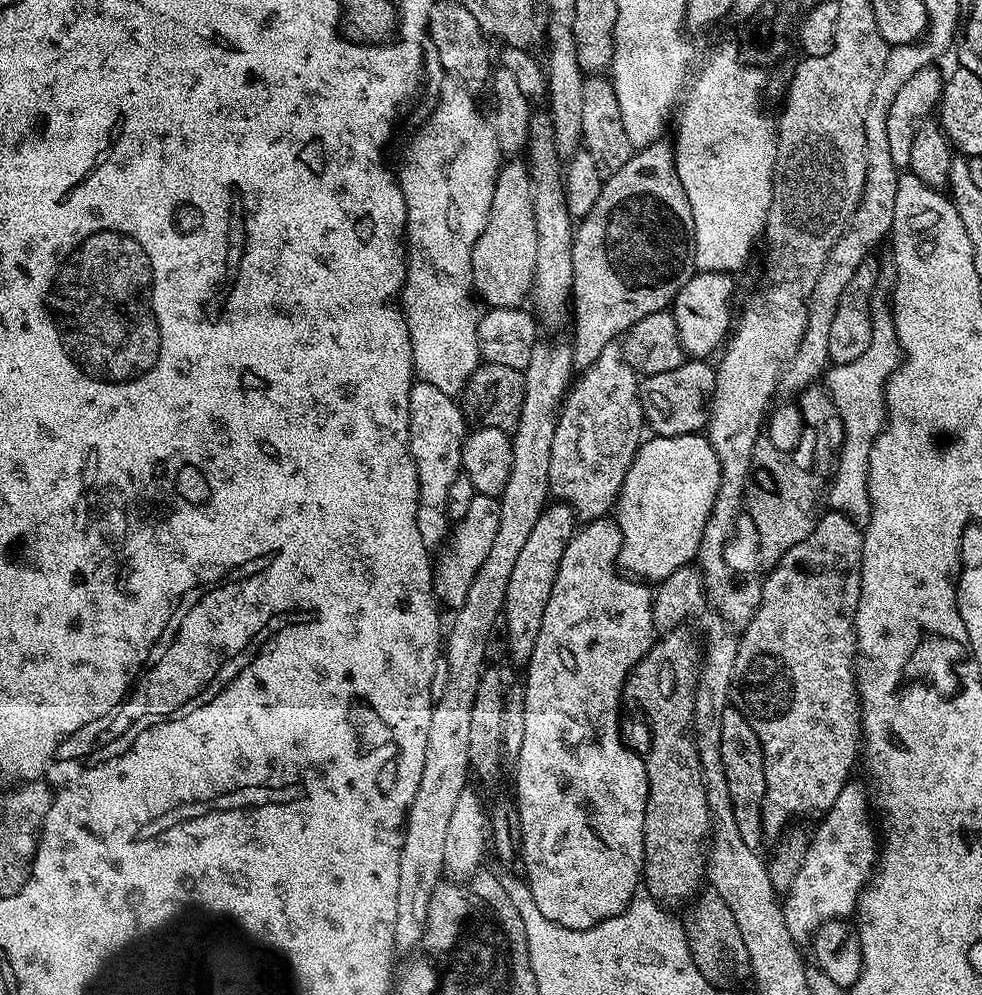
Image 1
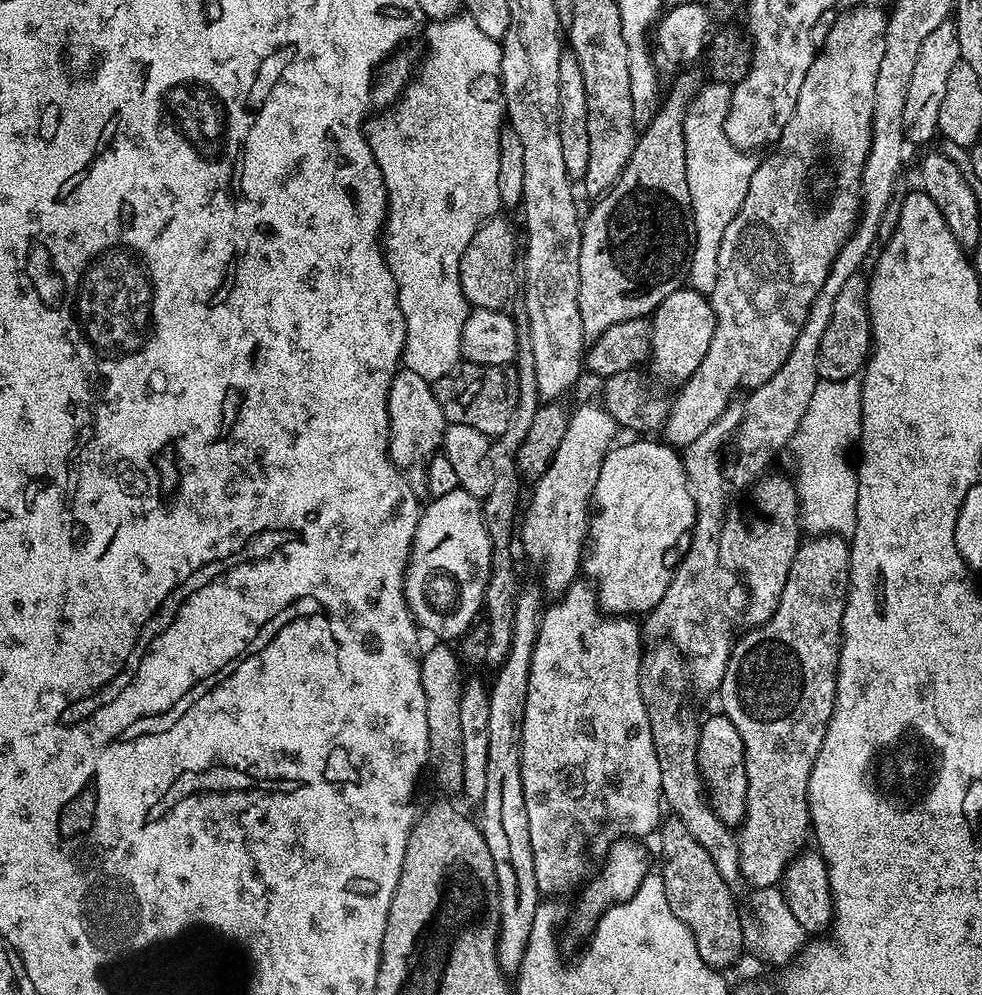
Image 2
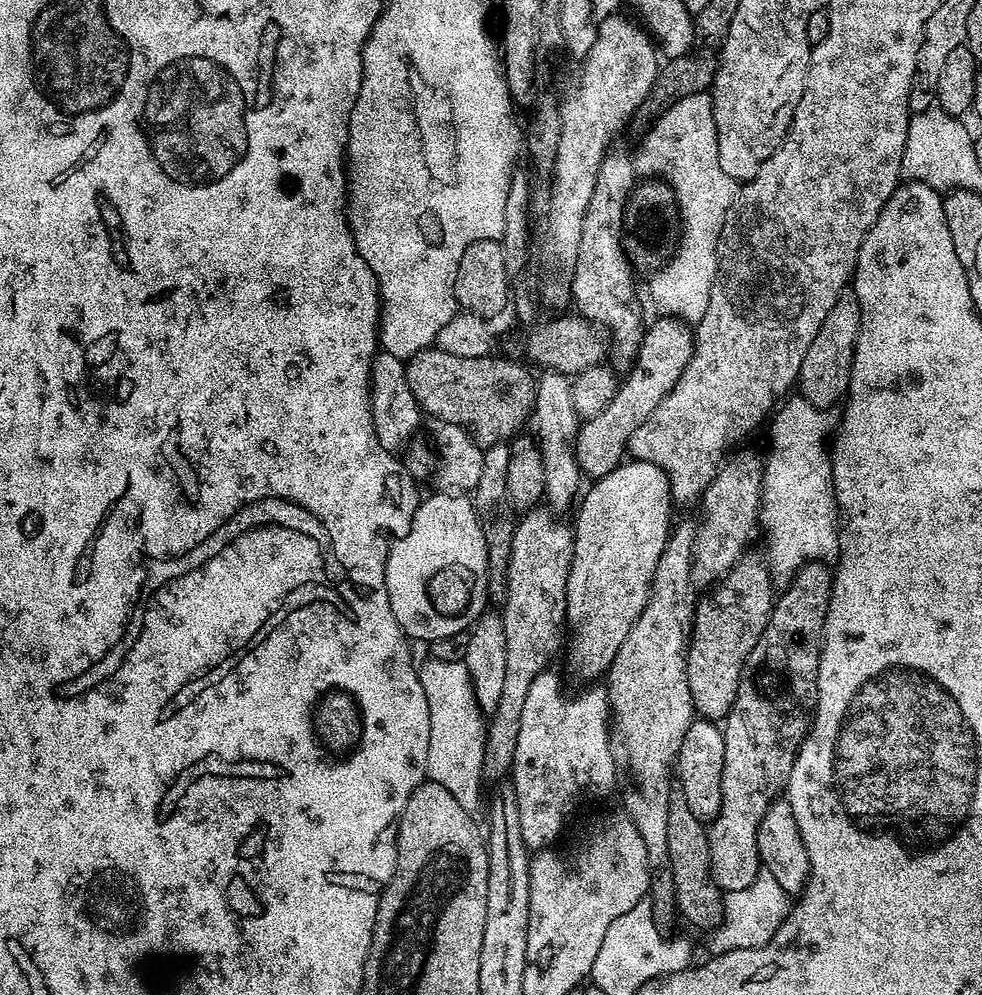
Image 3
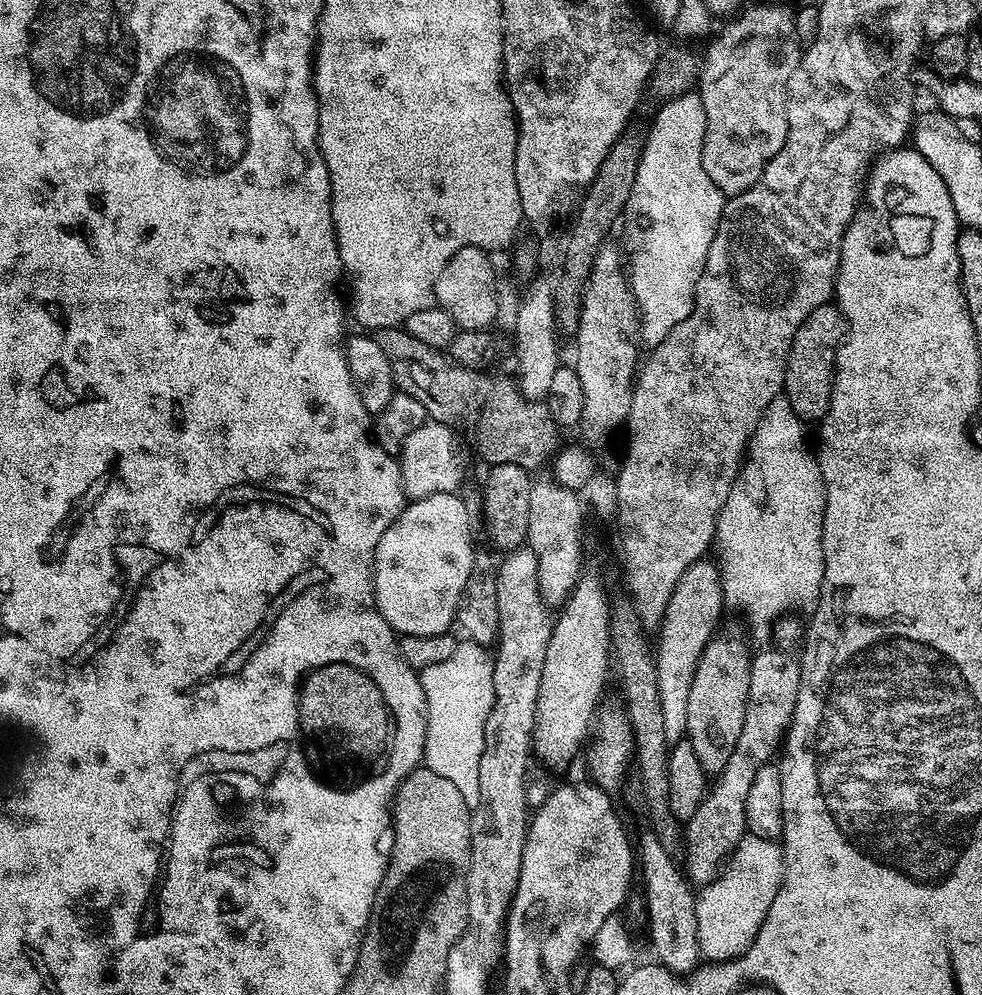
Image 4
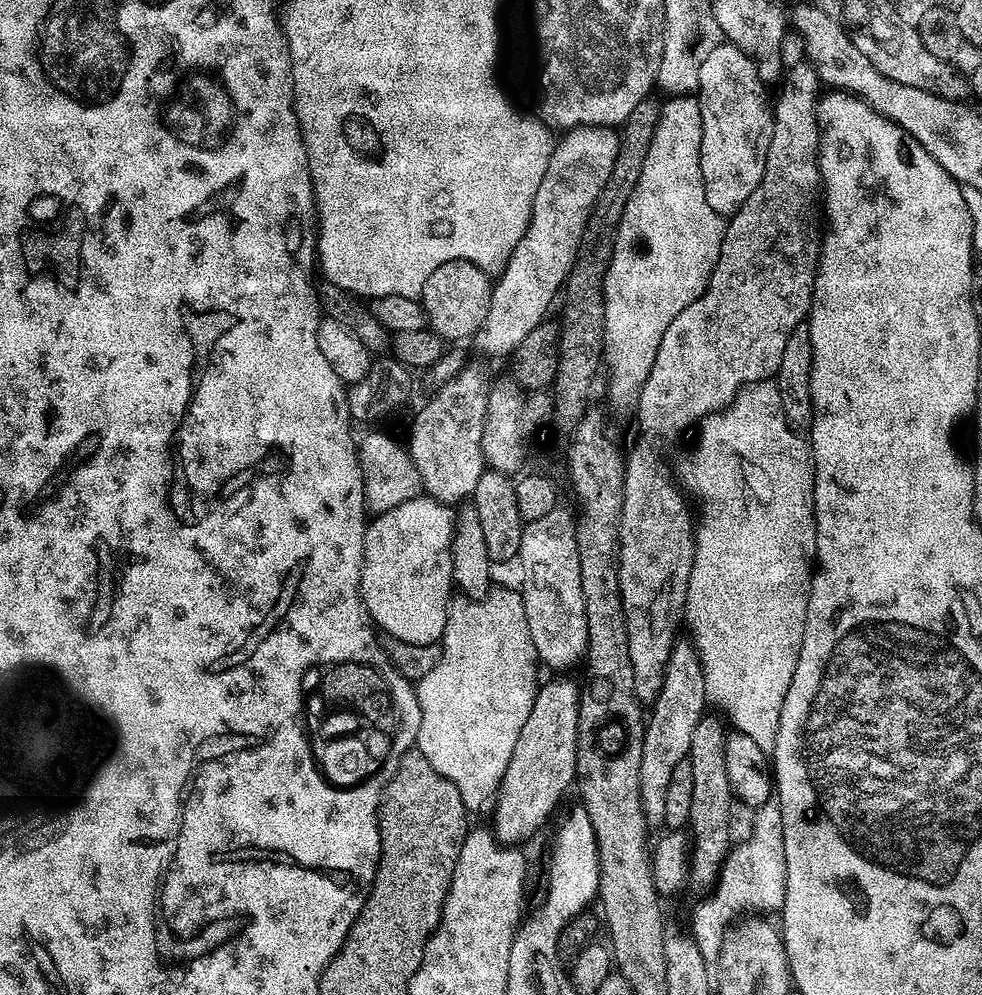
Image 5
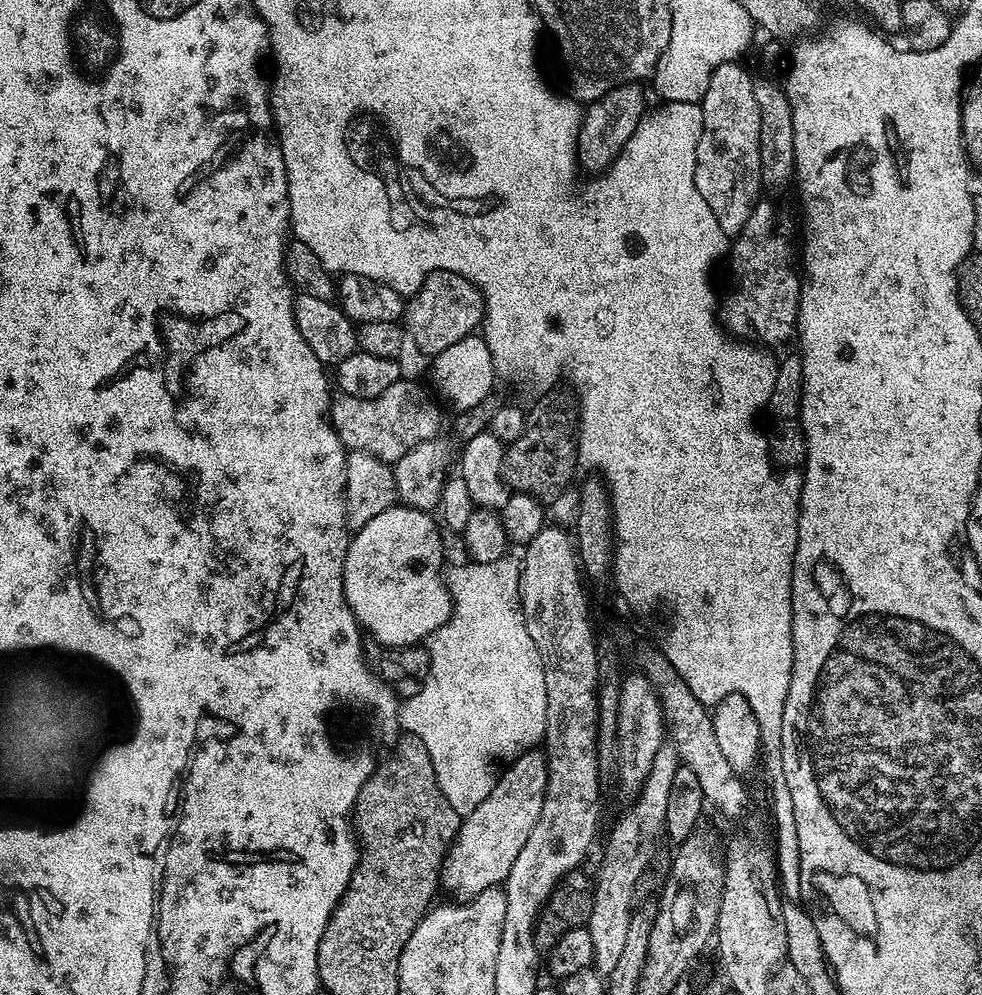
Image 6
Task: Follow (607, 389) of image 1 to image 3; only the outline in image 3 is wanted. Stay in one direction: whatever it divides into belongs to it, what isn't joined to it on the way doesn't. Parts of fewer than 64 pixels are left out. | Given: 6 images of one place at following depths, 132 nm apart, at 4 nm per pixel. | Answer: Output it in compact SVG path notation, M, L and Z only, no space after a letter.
M537 506L525 511L517 519L514 530L514 546L510 546L510 566L506 578L506 598L502 605L502 617L506 632L506 678L503 679L502 696L498 706L490 714L486 724L484 738L484 776L487 779L499 781L512 771L514 746L518 742L518 726L522 722L522 705L526 702L526 694L534 678L549 667L556 647L561 647L560 631L565 631L568 615L566 614L566 578L572 565L573 529L568 528L560 520L551 516L553 513L547 507Z

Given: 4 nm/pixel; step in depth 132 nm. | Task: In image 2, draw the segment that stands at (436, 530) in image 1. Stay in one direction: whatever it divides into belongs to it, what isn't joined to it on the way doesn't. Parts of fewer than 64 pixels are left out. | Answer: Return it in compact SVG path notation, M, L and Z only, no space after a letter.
M406 367L396 371L390 382L388 417L392 431L388 437L388 459L403 472L417 498L427 497L428 459L441 451L446 427L442 406L438 406L438 398L430 381L422 378L422 374L414 374L414 370Z

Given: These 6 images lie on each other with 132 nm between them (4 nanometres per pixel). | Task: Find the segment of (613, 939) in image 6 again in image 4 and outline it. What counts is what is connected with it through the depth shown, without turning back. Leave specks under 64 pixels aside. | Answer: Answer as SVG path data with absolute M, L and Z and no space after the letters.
M712 558L694 562L694 566L690 566L686 574L682 574L682 578L678 578L678 586L674 586L674 594L670 594L666 614L658 625L660 641L654 644L662 730L666 730L666 738L670 742L685 739L688 731L686 706L690 699L690 682L694 682L698 658L702 658L702 650L706 650L709 640L717 631L716 619L725 608L724 591L720 586L720 570L717 561Z

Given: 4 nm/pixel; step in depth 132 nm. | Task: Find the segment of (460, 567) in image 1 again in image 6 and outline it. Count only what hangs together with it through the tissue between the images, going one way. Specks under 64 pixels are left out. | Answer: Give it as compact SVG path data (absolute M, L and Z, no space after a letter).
M393 506L382 510L382 514L370 518L366 526L355 529L354 535L348 541L348 553L346 554L346 566L344 567L344 593L346 602L354 614L354 618L359 622L361 629L365 633L372 635L371 639L375 643L385 648L410 648L427 641L432 633L438 631L440 627L448 622L452 616L452 595L448 592L446 583L446 563L444 564L444 544L440 541L441 525L432 521L433 517L429 513L417 508L405 508L403 506Z

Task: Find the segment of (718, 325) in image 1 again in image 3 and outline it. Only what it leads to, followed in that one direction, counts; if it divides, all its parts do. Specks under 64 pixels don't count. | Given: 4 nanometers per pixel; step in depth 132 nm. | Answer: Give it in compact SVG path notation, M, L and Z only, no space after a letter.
M661 315L659 319L645 327L636 361L627 369L625 376L628 377L619 381L610 406L594 414L594 418L583 421L576 431L576 461L581 473L587 479L589 476L589 481L600 480L625 463L628 443L634 430L638 430L638 426L642 426L642 422L646 422L646 418L658 410L658 402L670 394L674 382L678 382L686 362L692 357L693 329L683 320L670 316Z

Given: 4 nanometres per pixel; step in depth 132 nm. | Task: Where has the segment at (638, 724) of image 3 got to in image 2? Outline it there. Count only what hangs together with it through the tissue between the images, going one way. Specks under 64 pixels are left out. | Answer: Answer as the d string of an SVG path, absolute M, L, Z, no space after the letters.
M733 402L710 422L710 426L694 442L683 445L682 459L686 478L690 486L690 498L694 498L696 507L696 517L692 527L692 535L687 541L684 554L680 557L680 563L672 571L670 586L666 586L666 594L662 594L662 602L654 606L651 612L647 613L642 620L642 632L645 637L649 636L649 641L668 641L676 645L678 651L690 661L690 668L693 673L704 672L704 677L700 681L695 681L694 688L700 692L719 693L720 683L726 674L728 659L732 653L734 635L732 628L728 625L728 620L724 617L724 608L720 605L720 572L722 573L722 539L720 531L724 528L724 507L728 504L728 492L730 485L724 477L724 457L722 453L727 449L733 434L738 430L738 426L744 417L744 405L740 402Z

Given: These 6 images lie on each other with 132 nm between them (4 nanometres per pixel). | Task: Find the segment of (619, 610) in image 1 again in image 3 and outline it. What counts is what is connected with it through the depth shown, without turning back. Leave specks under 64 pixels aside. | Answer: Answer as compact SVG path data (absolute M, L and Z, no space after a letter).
M545 670L538 674L538 678L534 678L534 683L530 685L530 691L526 694L510 773L510 783L518 798L518 826L522 830L522 842L532 854L557 843L555 840L563 830L568 815L579 804L584 804L587 800L600 800L616 788L618 756L614 751L610 731L607 687L584 686L581 687L584 688L581 692L571 696L564 689L559 674L552 671Z

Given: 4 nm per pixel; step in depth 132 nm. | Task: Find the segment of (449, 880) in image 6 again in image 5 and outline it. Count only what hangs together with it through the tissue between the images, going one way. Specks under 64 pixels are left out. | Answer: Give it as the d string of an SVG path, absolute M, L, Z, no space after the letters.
M562 674L557 676L560 676L557 680L548 680L545 684L543 681L543 683L537 687L534 706L530 710L530 718L526 718L526 723L522 726L522 734L518 734L518 742L514 742L514 754L506 766L504 777L500 780L500 787L496 789L494 797L494 805L496 804L496 809L492 812L492 821L490 821L490 824L495 831L496 839L499 840L501 844L516 846L521 843L519 840L524 840L527 836L534 835L535 832L547 822L548 815L559 806L560 799L564 796L564 791L566 791L567 788L571 789L576 779L576 735L578 734L578 706L580 705L580 693L582 688L577 681L575 684L574 681L566 680L562 677L564 676Z

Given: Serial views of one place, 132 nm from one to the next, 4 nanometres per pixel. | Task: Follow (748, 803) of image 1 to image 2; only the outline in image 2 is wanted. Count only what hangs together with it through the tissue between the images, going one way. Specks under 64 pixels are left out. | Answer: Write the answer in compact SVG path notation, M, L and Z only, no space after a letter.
M716 714L701 723L698 770L704 779L708 803L712 805L714 814L718 814L728 828L739 829L746 814L746 750L742 746L742 734L738 734L734 722L723 714Z

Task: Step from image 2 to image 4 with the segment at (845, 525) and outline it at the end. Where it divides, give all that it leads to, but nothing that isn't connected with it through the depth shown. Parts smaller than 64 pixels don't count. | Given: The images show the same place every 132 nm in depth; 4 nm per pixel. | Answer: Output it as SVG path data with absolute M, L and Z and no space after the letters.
M783 394L772 399L748 439L740 475L716 524L714 556L720 570L724 603L729 609L737 608L752 624L775 625L781 618L796 614L799 608L811 609L820 599L824 577L824 479L817 453L808 452L804 428Z

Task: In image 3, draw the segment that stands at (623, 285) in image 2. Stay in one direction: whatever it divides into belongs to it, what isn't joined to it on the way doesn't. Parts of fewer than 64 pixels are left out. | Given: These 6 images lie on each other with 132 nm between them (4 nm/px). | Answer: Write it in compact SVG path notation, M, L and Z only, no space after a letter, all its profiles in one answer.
M648 178L637 183L624 208L622 239L631 267L637 273L648 272L647 274L663 268L680 242L681 231L680 206L676 203L676 195L672 193L671 186L660 178Z

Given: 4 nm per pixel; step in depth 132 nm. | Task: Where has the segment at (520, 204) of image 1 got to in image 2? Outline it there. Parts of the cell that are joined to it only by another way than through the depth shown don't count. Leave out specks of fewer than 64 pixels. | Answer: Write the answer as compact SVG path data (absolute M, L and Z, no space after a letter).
M497 214L488 220L470 238L470 246L462 254L460 263L460 281L462 294L472 308L503 309L508 295L512 292L512 283L518 280L518 240L516 232L508 225L504 214Z

